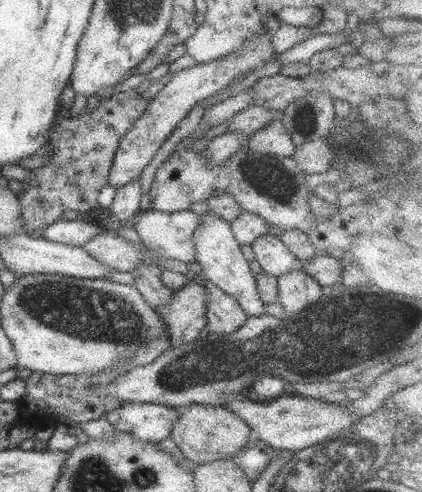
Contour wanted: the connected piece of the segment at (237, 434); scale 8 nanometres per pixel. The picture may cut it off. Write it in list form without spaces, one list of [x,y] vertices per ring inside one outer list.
[[[191,404],[177,407],[178,418],[171,428],[170,438],[183,455],[202,465],[216,459],[235,459],[236,452],[254,438],[255,433],[247,422],[226,407]]]

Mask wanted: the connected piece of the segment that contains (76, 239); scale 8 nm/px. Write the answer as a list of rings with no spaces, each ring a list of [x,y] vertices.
[[[60,218],[44,228],[41,237],[52,242],[67,244],[68,246],[83,247],[99,231],[98,226],[91,223],[88,224],[86,220]]]

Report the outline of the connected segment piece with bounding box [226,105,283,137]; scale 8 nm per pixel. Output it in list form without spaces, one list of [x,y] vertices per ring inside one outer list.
[[[250,105],[229,120],[226,133],[242,133],[248,137],[260,132],[274,121],[281,121],[282,115],[283,113],[268,111],[261,106]]]

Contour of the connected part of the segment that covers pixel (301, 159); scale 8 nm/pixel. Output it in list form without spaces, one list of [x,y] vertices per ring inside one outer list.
[[[324,137],[298,145],[292,157],[305,174],[324,174],[333,168],[333,148]]]

